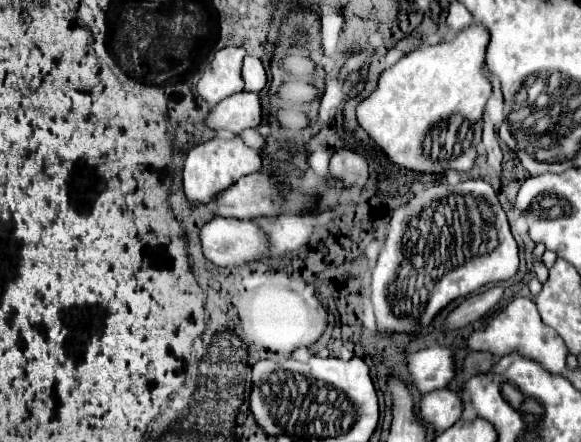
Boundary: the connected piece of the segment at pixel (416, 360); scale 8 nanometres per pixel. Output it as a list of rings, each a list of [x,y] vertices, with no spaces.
[[[431,346],[409,356],[411,380],[419,392],[427,394],[445,388],[455,378],[455,352],[447,346]]]

